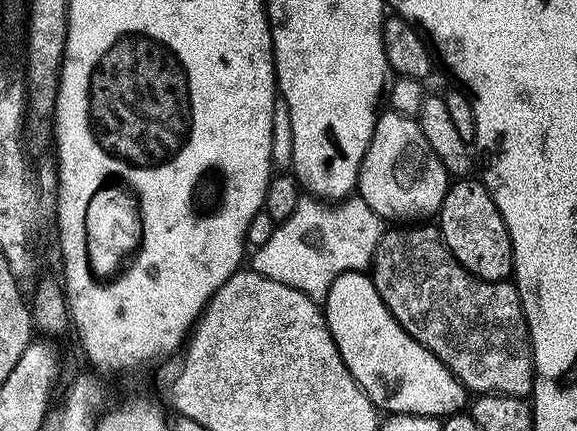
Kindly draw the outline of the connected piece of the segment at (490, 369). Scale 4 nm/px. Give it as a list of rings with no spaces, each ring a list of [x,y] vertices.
[[[401,224],[396,228],[389,228],[393,230],[386,229],[382,233],[379,244],[377,245],[377,251],[373,253],[371,277],[375,288],[379,292],[379,296],[383,300],[383,304],[391,312],[394,320],[416,342],[423,344],[423,348],[430,350],[464,384],[466,391],[472,392],[477,396],[482,394],[506,394],[507,396],[528,399],[533,392],[533,349],[529,343],[529,325],[525,323],[523,304],[521,303],[521,297],[519,296],[516,285],[509,280],[504,282],[485,282],[481,278],[476,278],[471,272],[467,272],[467,268],[460,266],[455,260],[453,253],[447,248],[440,229],[436,225],[429,225],[433,224]]]

